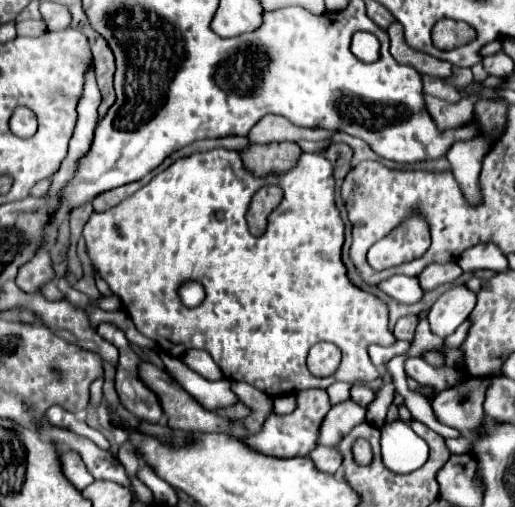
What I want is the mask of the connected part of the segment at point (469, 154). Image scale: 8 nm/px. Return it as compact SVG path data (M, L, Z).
M474 136L472 140L460 140L448 148L448 162L452 168L452 174L460 188L464 188L464 200L468 204L480 204L480 170L482 160L491 144L484 136Z

